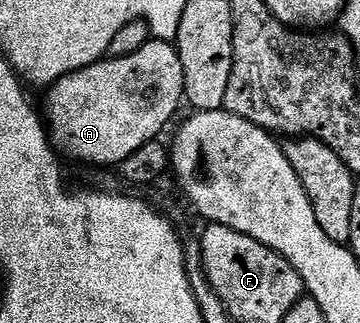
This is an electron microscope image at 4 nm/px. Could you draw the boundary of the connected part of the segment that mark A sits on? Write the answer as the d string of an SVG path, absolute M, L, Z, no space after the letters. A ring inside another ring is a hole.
M152 40L129 56L108 57L57 80L46 94L45 122L56 151L91 166L118 168L137 148L156 141L184 105L179 51L170 41Z

